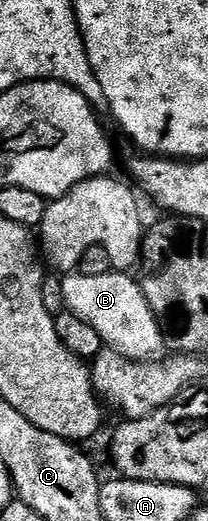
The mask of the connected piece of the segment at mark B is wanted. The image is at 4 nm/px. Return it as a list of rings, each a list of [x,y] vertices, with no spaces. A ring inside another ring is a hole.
[[[74,271],[62,276],[63,299],[68,312],[87,319],[95,331],[99,331],[102,342],[108,348],[119,351],[132,361],[152,361],[162,356],[161,348],[166,348],[167,338],[163,326],[151,311],[143,295],[140,284],[133,281],[128,272],[81,273]]]

